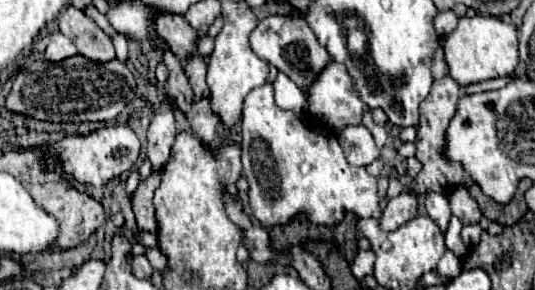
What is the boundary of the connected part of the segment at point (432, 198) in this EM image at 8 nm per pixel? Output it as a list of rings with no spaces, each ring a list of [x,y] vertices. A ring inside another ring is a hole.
[[[429,191],[427,199],[425,199],[425,207],[427,207],[429,217],[435,219],[439,223],[439,227],[443,227],[443,231],[445,231],[447,223],[451,219],[451,209],[449,209],[449,203],[447,203],[445,195],[437,193],[437,191]]]

